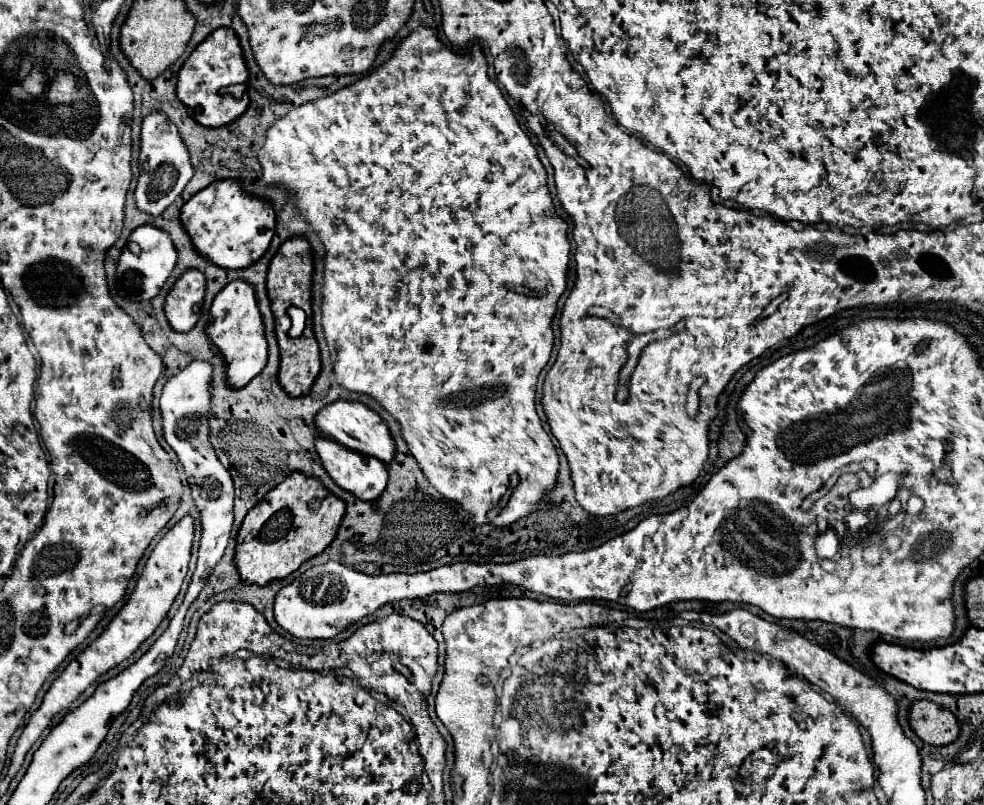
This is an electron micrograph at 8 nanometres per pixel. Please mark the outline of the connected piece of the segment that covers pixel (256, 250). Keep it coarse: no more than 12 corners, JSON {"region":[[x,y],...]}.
{"region":[[238,179],[182,205],[182,227],[222,269],[254,265],[276,213]]}

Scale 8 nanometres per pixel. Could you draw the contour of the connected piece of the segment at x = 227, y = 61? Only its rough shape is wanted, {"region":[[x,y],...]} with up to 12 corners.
{"region":[[216,29],[178,71],[176,95],[204,127],[248,107],[220,95],[248,81],[238,37]]}

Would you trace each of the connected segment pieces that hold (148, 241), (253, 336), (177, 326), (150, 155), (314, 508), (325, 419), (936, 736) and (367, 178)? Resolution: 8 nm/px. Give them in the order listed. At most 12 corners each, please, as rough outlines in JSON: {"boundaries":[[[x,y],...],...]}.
{"boundaries":[[[142,225],[120,253],[116,281],[130,301],[150,301],[176,265],[162,229]],[[232,281],[206,335],[228,387],[264,369],[268,347],[252,285]],[[190,269],[164,303],[172,331],[186,333],[200,317],[206,279]],[[164,113],[142,121],[136,209],[156,217],[194,175]],[[292,473],[248,511],[234,565],[248,585],[294,573],[346,505]],[[334,401],[314,417],[318,435],[390,463],[394,439],[362,403]],[[924,699],[908,723],[928,745],[948,745],[960,731],[948,709]],[[414,29],[266,131],[334,381],[476,525],[558,477],[568,223]]]}

